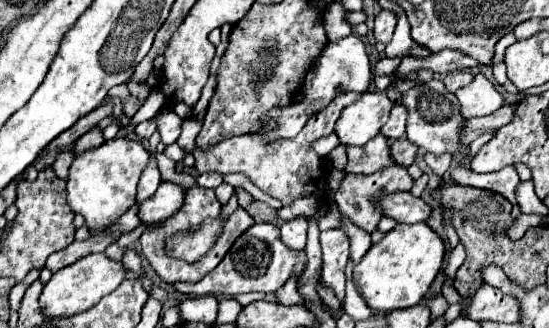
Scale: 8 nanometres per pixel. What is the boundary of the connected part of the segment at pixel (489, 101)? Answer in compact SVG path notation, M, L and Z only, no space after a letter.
M476 74L476 78L456 92L460 102L460 112L466 118L488 116L494 114L500 106L504 106L502 94L492 86L492 82L484 74Z

